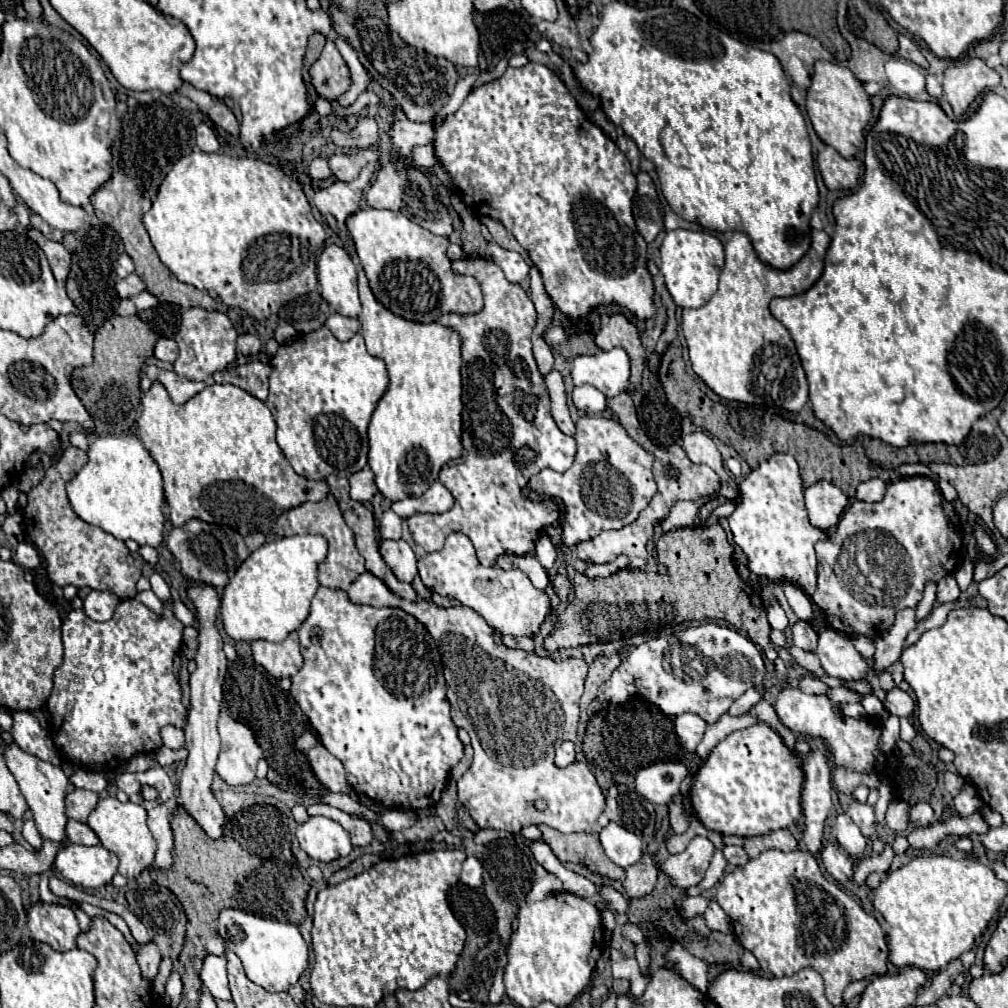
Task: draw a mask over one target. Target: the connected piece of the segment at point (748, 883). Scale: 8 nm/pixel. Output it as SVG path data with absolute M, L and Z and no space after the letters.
M769 849L757 859L749 859L745 867L735 867L717 883L717 903L731 917L739 943L757 957L761 969L771 971L775 977L791 977L805 967L813 967L825 979L827 999L835 1007L841 1005L841 993L851 981L887 973L887 943L881 925L853 897L823 877L819 863L809 851L795 849L785 853Z

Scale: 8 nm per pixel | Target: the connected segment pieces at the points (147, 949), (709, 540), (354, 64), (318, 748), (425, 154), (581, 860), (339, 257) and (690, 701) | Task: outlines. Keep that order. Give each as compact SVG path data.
M155 943L143 945L143 947L139 949L139 953L137 953L137 961L139 961L139 967L141 967L143 979L153 981L153 977L157 975L159 963L161 963L161 953L159 953L157 945L155 945Z
M721 525L679 527L679 529L671 529L659 537L659 563L665 567L665 573L643 573L639 569L635 569L635 571L625 569L607 579L595 579L593 583L585 575L577 573L573 577L575 599L565 609L565 613L559 615L553 633L545 639L545 649L557 651L561 647L581 647L587 643L619 641L619 639L629 639L633 635L645 635L645 633L651 635L665 627L671 627L671 625L675 627L685 621L703 621L703 619L721 621L733 629L737 627L737 631L745 633L757 647L769 645L771 627L767 621L763 601L759 595L753 593L751 587L747 587L741 581L741 577L735 571L731 553L733 553L733 547L729 545L727 535Z
M337 35L333 41L335 41L335 45L337 45L339 53L343 55L343 59L347 61L347 67L349 67L349 71L351 71L351 87L349 87L349 91L345 91L345 93L343 93L343 95L339 95L337 99L341 106L347 107L347 103L355 101L358 96L367 89L369 75L367 75L367 71L363 69L363 65L359 63L357 53L347 45L347 41L345 41L343 37L339 37L339 35Z
M315 745L307 751L309 765L315 773L315 777L333 793L349 793L351 787L345 779L345 769L339 759L335 759L323 745Z
M432 144L416 146L413 149L413 158L415 165L423 169L434 166L438 162Z
M539 825L543 831L545 843L553 849L553 853L559 857L561 863L577 863L591 873L597 873L601 877L609 877L613 881L623 883L625 881L625 869L615 865L599 845L597 835L591 833L559 833L551 827Z
M325 245L317 261L317 279L321 297L333 311L345 317L357 317L361 303L357 295L357 269L339 245Z
M707 623L707 625L699 625L699 627L689 627L685 631L669 635L669 637L651 639L651 641L635 647L635 651L631 651L621 661L621 667L617 667L613 671L609 685L603 689L603 693L593 703L593 711L603 709L603 705L607 701L627 703L633 695L641 695L649 703L657 705L665 715L675 717L679 713L691 711L691 713L697 713L699 717L703 717L707 723L715 723L723 713L727 713L731 701L735 701L747 689L759 687L763 683L763 677L765 677L763 657L761 657L759 649L747 637L743 637L741 633L737 633L729 627Z

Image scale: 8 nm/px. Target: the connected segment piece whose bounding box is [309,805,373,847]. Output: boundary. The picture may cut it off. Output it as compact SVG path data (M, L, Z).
M313 805L313 807L309 807L309 813L311 813L311 815L325 815L325 817L331 817L333 821L341 823L341 825L349 831L353 846L365 847L365 845L369 845L371 839L373 839L371 823L365 821L365 819L353 817L353 815L343 813L343 811L335 809L335 807L329 807L329 805Z

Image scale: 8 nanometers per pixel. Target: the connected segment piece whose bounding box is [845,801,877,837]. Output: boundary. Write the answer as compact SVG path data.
M849 803L845 807L845 813L863 829L863 833L867 833L867 837L873 837L875 835L875 815L873 815L873 807L867 805L867 803Z

